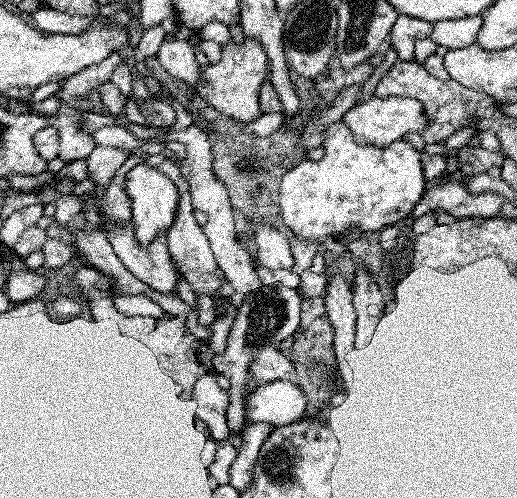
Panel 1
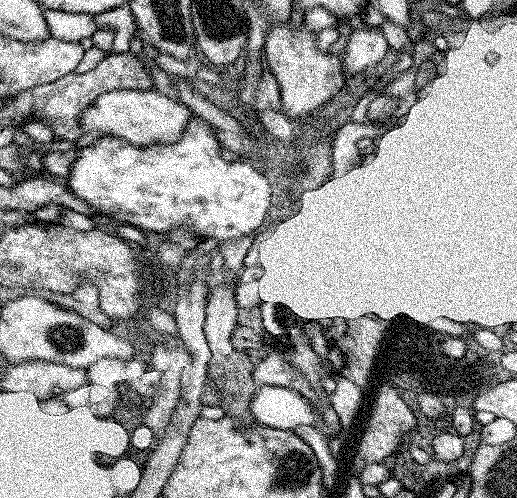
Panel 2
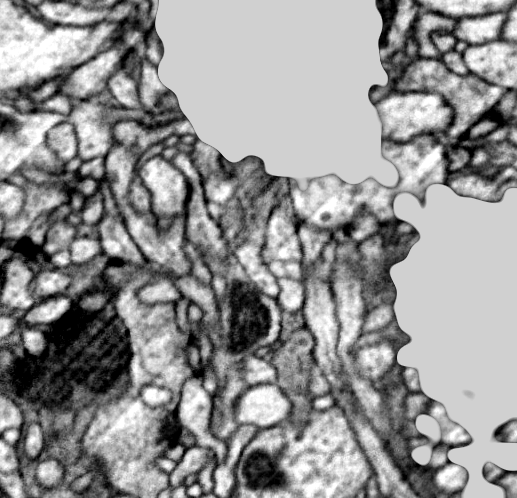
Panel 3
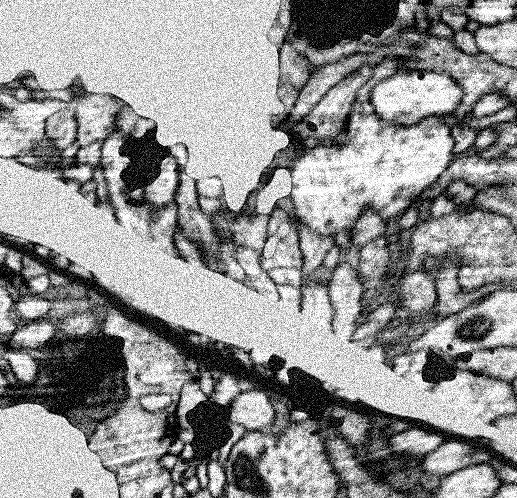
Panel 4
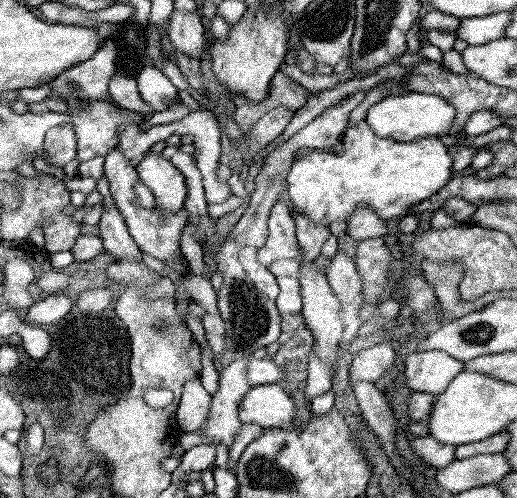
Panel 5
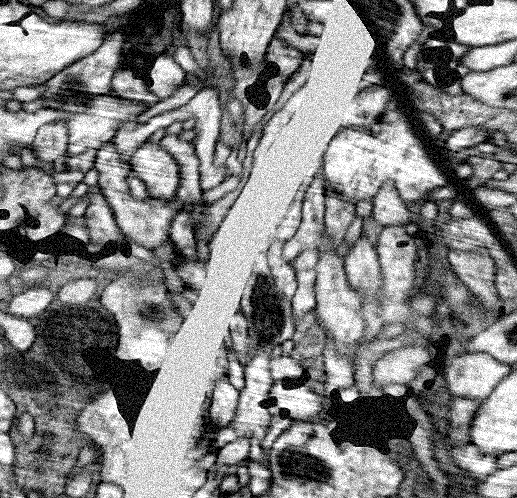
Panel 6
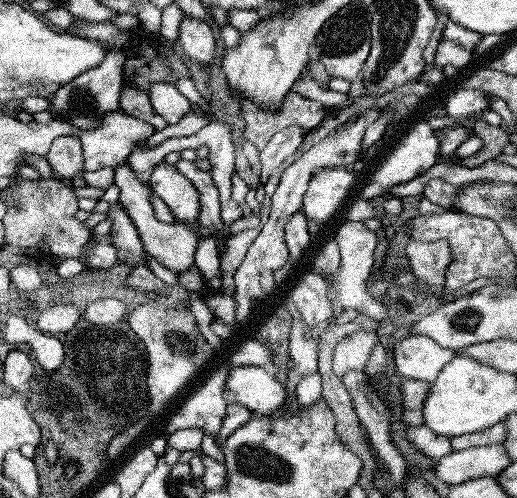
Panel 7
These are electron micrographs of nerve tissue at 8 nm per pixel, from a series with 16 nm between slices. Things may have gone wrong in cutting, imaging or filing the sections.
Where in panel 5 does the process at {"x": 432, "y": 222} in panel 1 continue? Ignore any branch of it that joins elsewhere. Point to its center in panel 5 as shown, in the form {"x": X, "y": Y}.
{"x": 441, "y": 221}

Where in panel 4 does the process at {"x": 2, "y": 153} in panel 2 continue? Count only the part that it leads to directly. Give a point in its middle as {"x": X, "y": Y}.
{"x": 510, "y": 134}

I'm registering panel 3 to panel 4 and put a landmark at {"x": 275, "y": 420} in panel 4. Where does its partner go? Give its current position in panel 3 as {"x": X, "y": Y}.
{"x": 295, "y": 412}

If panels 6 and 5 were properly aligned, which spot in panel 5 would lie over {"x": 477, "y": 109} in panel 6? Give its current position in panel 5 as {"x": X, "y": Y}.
{"x": 485, "y": 87}

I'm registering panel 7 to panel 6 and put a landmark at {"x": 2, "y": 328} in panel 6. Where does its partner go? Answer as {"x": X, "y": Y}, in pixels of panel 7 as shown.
{"x": 28, "y": 345}

